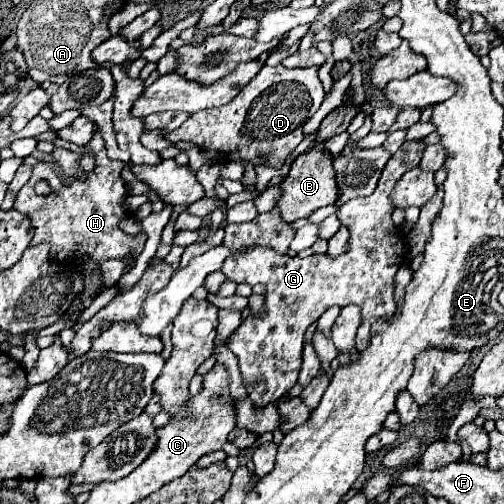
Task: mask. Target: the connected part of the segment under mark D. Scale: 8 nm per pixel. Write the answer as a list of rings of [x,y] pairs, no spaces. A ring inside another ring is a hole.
[[[263,65],[263,69],[239,91],[235,99],[227,105],[193,113],[187,123],[167,133],[167,137],[171,141],[195,141],[215,163],[243,163],[243,183],[255,183],[257,173],[253,161],[257,157],[261,157],[265,165],[281,169],[287,157],[301,143],[303,125],[315,115],[325,97],[325,89],[317,73],[319,67],[287,69],[283,65]]]

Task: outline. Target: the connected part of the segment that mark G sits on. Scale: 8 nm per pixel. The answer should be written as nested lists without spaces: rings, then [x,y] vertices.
[[[405,141],[399,151],[387,161],[381,179],[377,184],[377,189],[369,195],[369,197],[361,197],[361,199],[353,199],[347,205],[343,205],[343,209],[339,209],[339,219],[343,225],[349,227],[351,237],[347,241],[347,251],[343,255],[311,255],[311,257],[289,257],[289,255],[279,255],[275,253],[271,247],[251,247],[247,251],[229,255],[223,263],[223,273],[225,277],[233,279],[235,283],[261,283],[265,285],[265,309],[259,315],[249,315],[247,319],[241,321],[239,329],[235,329],[229,335],[229,349],[237,355],[239,359],[239,371],[243,377],[243,385],[249,391],[249,399],[257,405],[269,405],[273,401],[277,401],[285,391],[289,391],[295,383],[297,383],[297,375],[299,375],[299,367],[301,367],[301,351],[303,351],[303,335],[307,331],[307,327],[311,323],[315,323],[323,311],[327,311],[331,305],[339,305],[345,307],[349,303],[355,303],[361,309],[361,327],[359,327],[359,341],[357,341],[357,351],[367,349],[367,343],[371,339],[371,327],[377,319],[381,317],[391,317],[397,309],[395,301],[393,301],[393,277],[397,273],[397,269],[403,263],[403,255],[405,255],[405,243],[401,239],[401,235],[397,235],[397,227],[391,221],[391,201],[389,201],[389,193],[391,187],[395,185],[395,179],[399,179],[399,175],[403,175],[405,171],[409,171],[411,167],[419,165],[419,155],[423,155],[423,143],[421,141]]]

